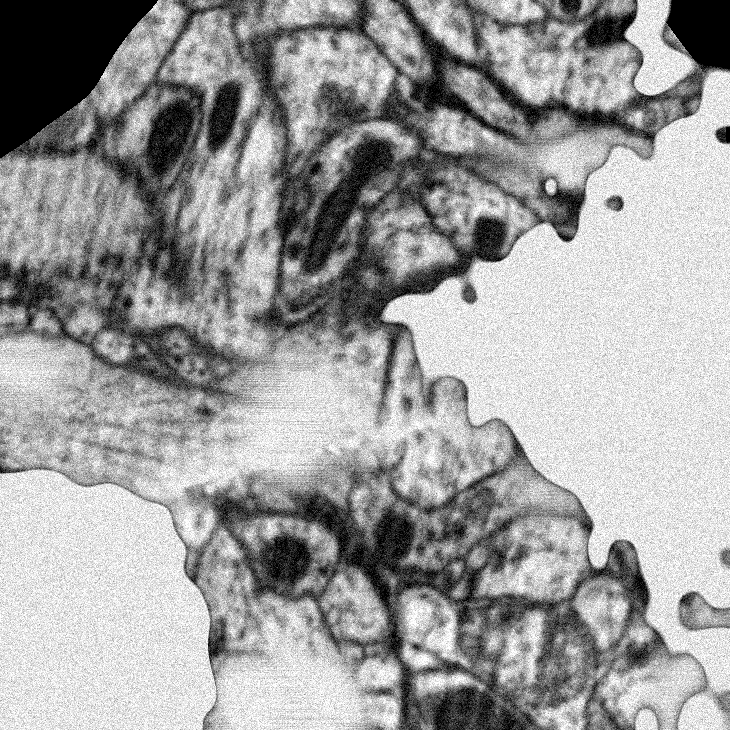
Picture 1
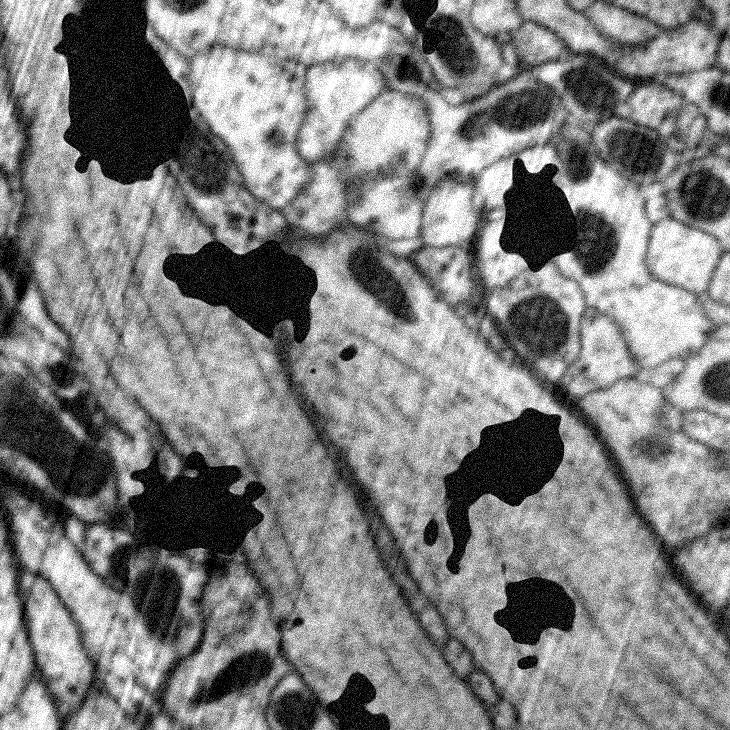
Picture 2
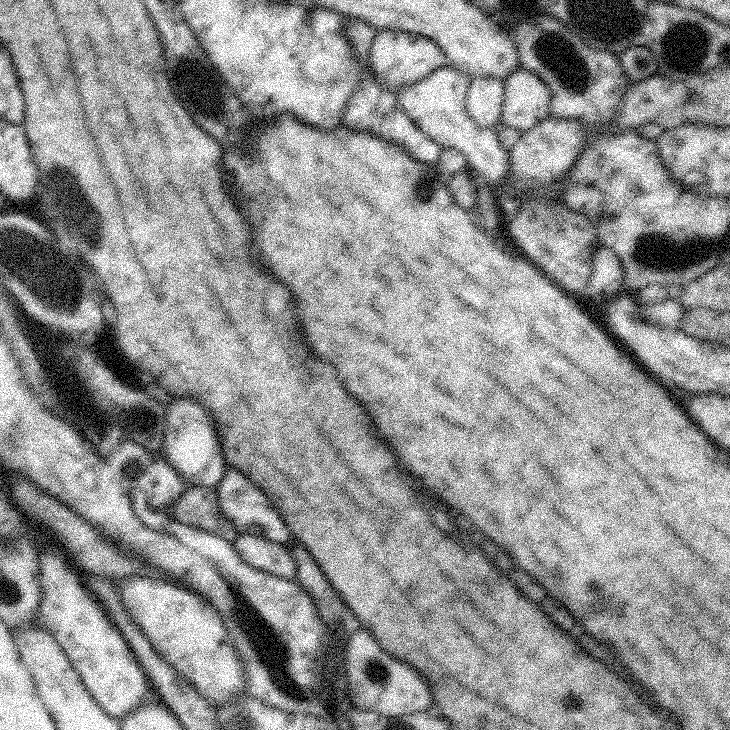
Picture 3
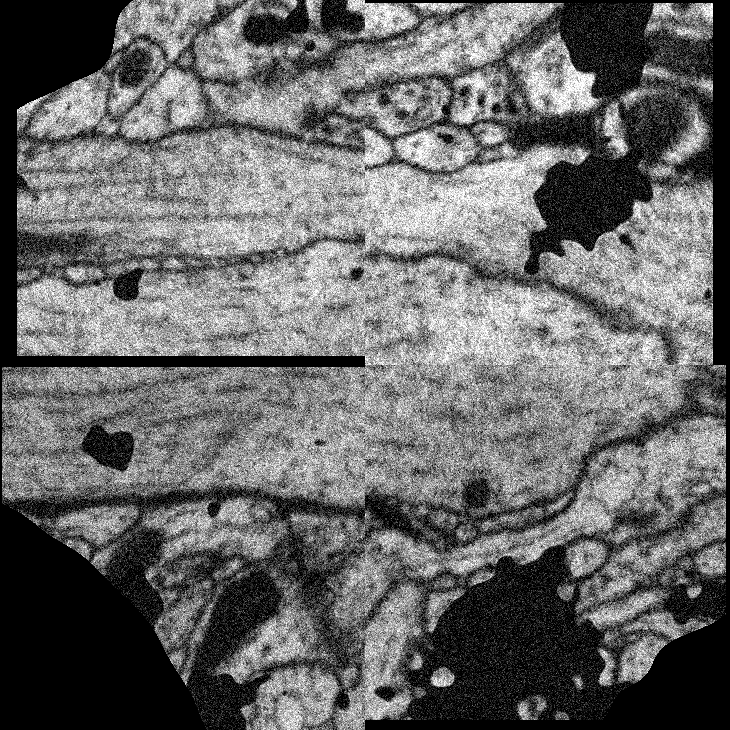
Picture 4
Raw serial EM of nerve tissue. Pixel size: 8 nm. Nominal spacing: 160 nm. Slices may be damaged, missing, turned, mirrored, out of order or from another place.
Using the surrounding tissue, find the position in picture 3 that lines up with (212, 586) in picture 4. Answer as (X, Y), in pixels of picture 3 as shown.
(685, 292)

